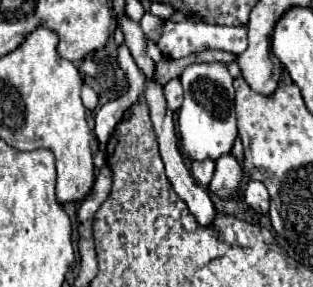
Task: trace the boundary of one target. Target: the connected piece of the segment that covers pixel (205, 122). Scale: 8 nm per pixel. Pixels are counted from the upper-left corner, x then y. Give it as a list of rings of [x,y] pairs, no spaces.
[[[222,62],[190,64],[182,72],[184,102],[178,110],[178,130],[182,150],[192,160],[216,160],[228,154],[238,138],[234,114],[234,86],[232,76]]]

